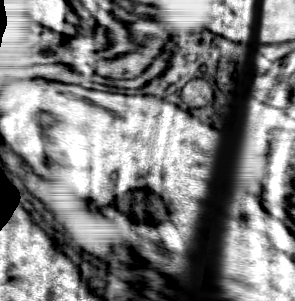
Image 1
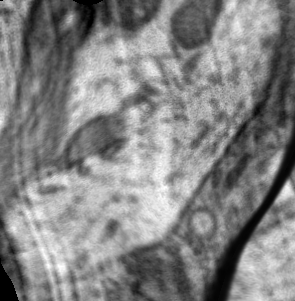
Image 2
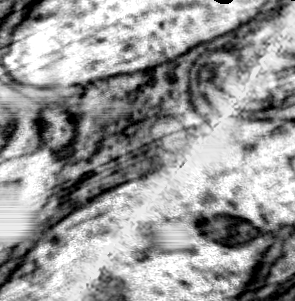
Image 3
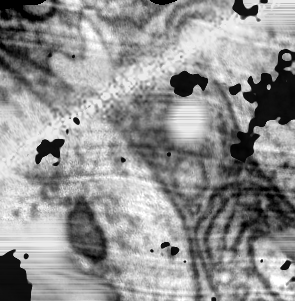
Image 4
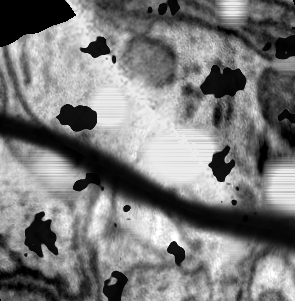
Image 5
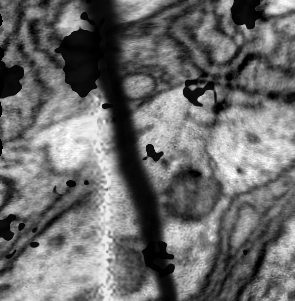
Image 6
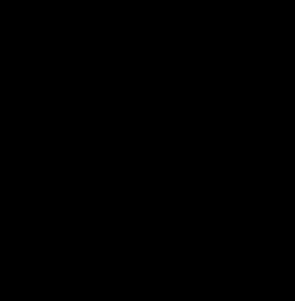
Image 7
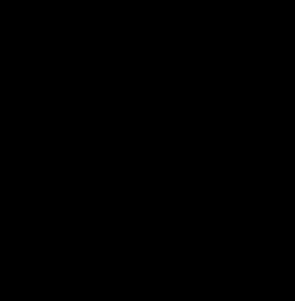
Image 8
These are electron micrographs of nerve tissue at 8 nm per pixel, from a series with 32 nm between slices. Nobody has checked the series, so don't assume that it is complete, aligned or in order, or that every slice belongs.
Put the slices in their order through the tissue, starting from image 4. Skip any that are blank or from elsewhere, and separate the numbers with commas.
4, 3, 1, 6, 2, 5

